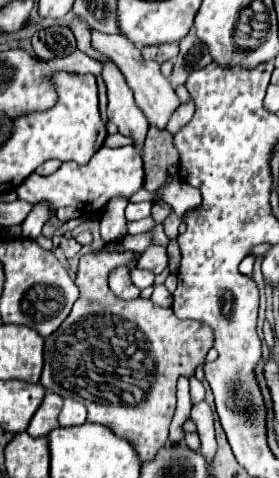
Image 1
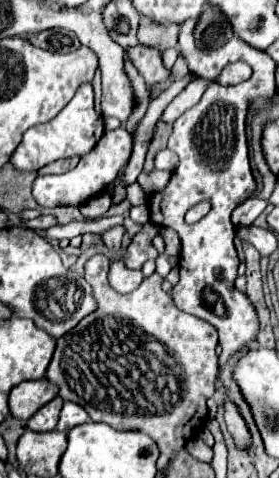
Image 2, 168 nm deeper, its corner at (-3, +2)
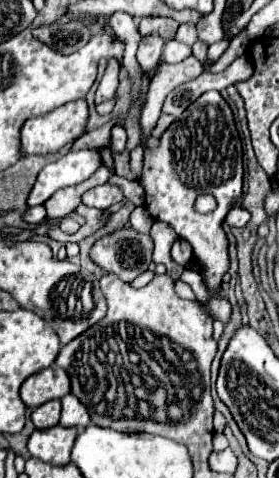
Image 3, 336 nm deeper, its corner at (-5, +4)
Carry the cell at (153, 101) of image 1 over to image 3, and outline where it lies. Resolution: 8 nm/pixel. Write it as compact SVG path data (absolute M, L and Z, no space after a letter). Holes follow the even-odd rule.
M149 35L149 37L141 39L141 45L137 49L137 61L145 75L149 75L157 67L159 59L161 59L163 45L165 45L165 41L159 35Z

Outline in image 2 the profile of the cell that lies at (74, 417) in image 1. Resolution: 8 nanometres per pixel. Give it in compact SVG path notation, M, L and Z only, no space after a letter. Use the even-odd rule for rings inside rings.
M65 401L63 409L61 409L61 417L59 417L57 429L59 431L69 431L75 425L81 425L81 423L87 423L87 421L89 421L89 415L87 415L87 411L81 405Z

